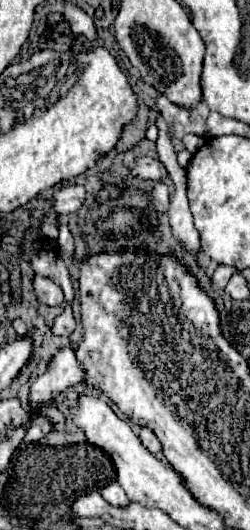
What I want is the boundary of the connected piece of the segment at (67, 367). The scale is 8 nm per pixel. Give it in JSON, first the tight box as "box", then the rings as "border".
{"box":[29,347,85,405],"border":[[[61,347],[49,361],[45,373],[39,375],[37,381],[31,385],[29,403],[39,405],[43,401],[53,401],[61,393],[61,389],[83,383],[83,377],[85,373],[77,363],[75,351],[71,347]]]}

